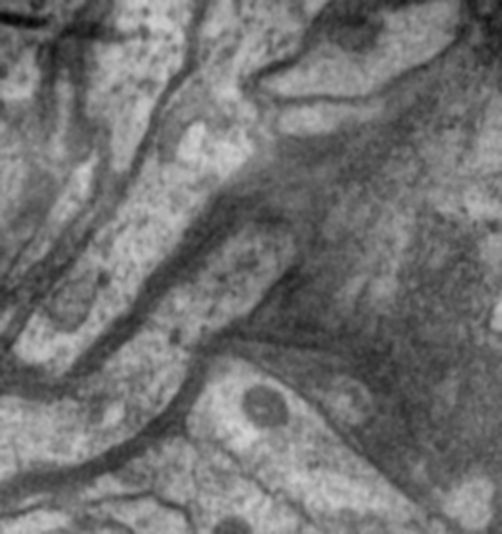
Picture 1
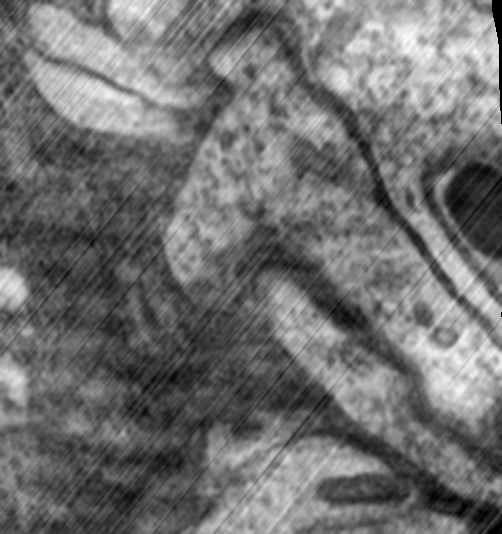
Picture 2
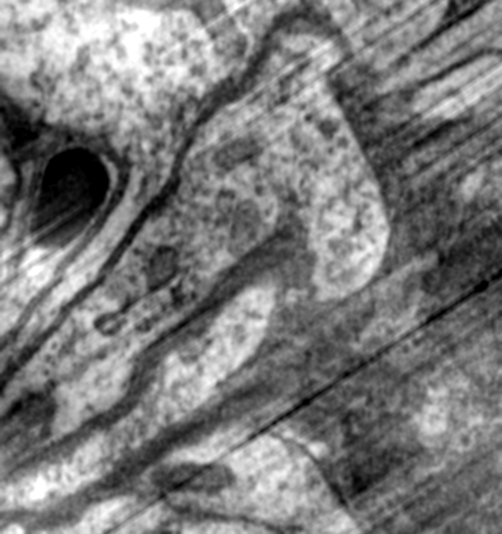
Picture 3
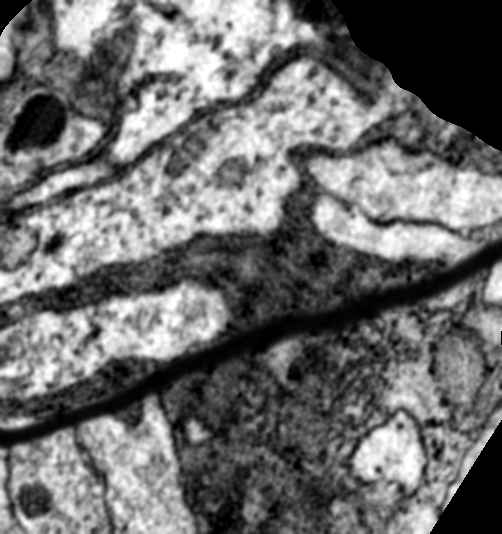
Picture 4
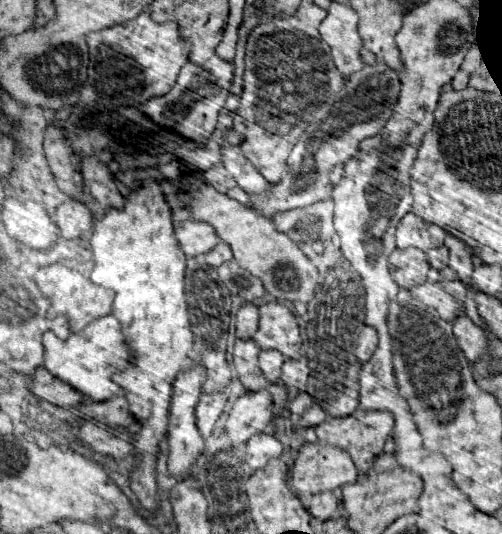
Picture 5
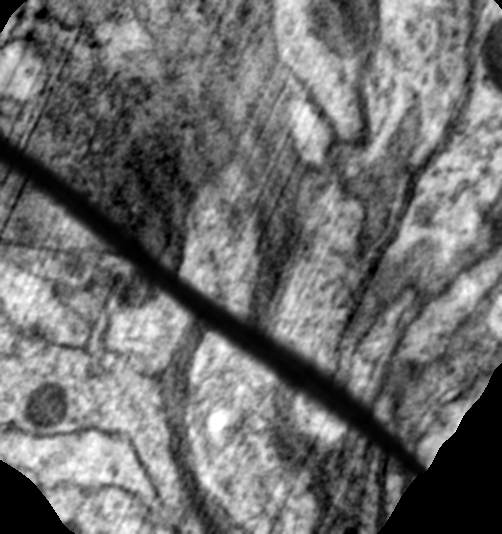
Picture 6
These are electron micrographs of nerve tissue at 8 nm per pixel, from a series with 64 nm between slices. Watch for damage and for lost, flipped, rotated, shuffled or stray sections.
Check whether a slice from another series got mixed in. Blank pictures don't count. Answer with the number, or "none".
5

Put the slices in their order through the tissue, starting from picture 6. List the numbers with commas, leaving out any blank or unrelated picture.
6, 1, 4, 2, 3

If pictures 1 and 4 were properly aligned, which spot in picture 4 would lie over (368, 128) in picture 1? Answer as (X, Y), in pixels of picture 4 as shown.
(369, 256)

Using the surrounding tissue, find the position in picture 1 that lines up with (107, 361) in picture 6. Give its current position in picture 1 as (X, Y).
(226, 465)

